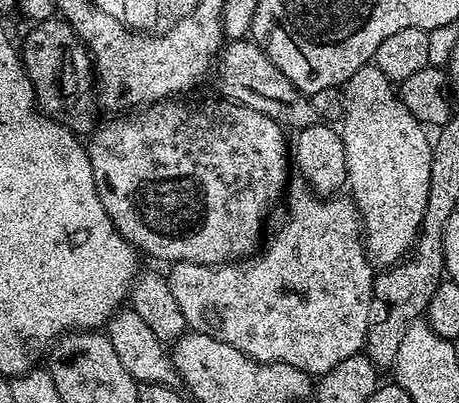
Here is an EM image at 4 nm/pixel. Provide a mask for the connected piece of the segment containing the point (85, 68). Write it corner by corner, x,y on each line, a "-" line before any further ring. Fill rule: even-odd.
52,18
52,19
50,19
50,20
40,20
40,21
38,21
38,23
36,23
36,24
34,25
34,27
32,27
32,28
35,28
35,29
33,29
32,32
29,33
28,36
25,37
24,40
23,40
23,48
22,48
22,44
21,44
21,59
22,59
22,62
23,62
23,67
26,68
27,73
29,74
29,78
31,79
31,85
32,85
33,87
35,87
35,103
36,103
36,105
37,105
39,111
41,111
41,112
46,112
46,113
48,113
48,114
53,113
54,119
56,119
56,120
58,120
58,121
60,121
60,122
66,124
67,127
70,128
72,132
74,132
74,133
76,133
76,134
82,133
82,131
81,131
82,128
85,127
86,124
87,124
87,112
86,112
85,109
79,108
79,107
81,107
82,104
83,104
83,95
85,95
86,92
94,93
94,92
96,91
96,88
97,88
97,77
96,77
96,75
95,75
95,73
94,73
94,71
93,71
93,61
92,61
92,59
91,59
90,51
88,50
88,48
86,48
86,46
83,45
83,39
82,39
79,35
77,35
77,34
75,33
75,31
73,30
73,26
69,26
69,25
67,24
66,20
64,20
64,19
62,19
62,18
-
63,100
64,100
64,102
67,103
67,104
72,104
72,106
75,107
75,108
59,108
59,107
62,106

